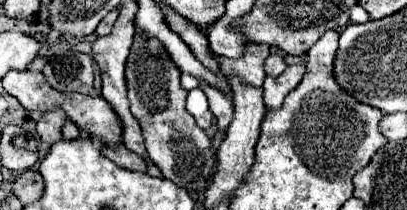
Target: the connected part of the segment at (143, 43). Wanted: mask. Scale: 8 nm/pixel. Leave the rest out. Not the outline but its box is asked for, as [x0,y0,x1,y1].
[125,34,215,192]

